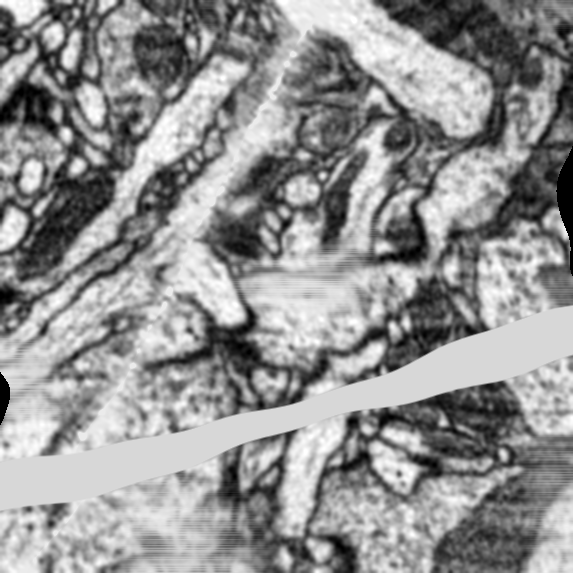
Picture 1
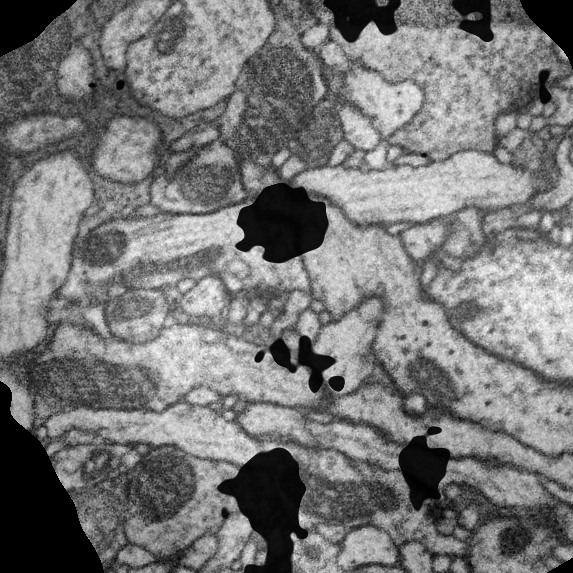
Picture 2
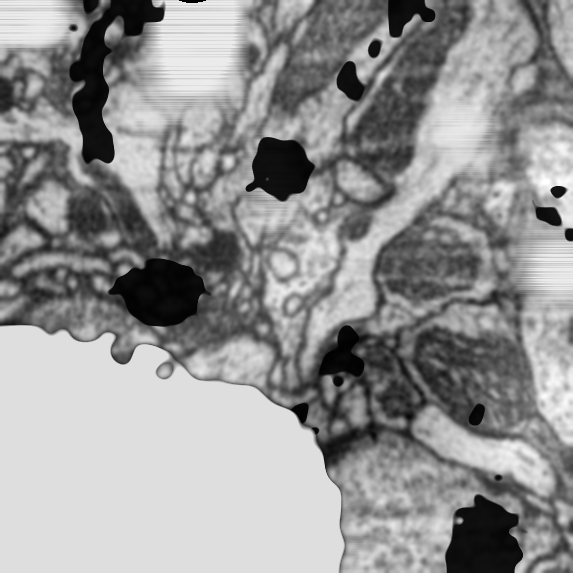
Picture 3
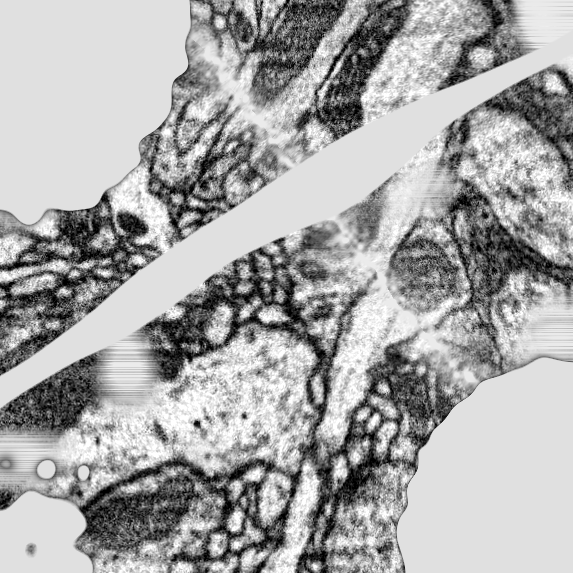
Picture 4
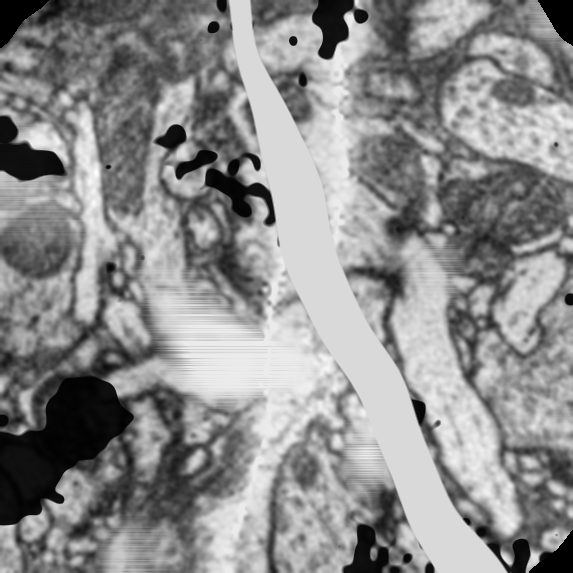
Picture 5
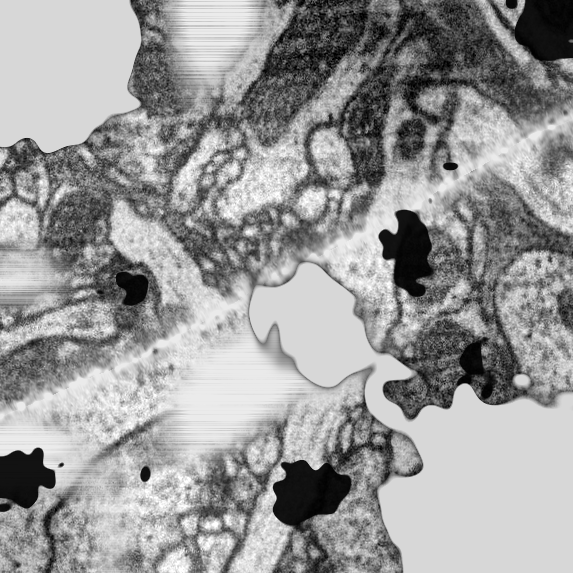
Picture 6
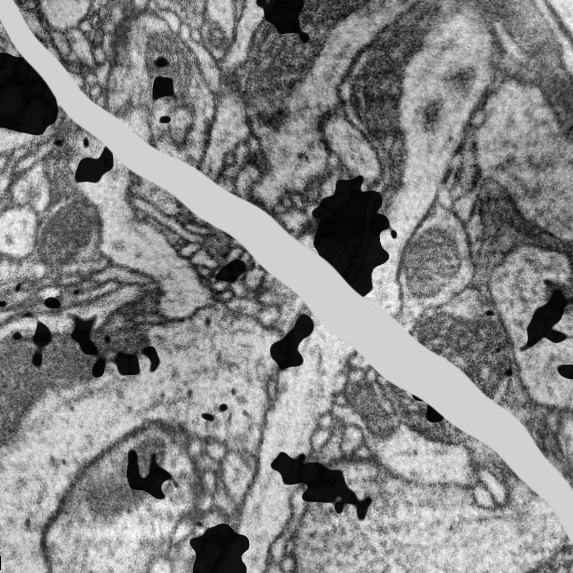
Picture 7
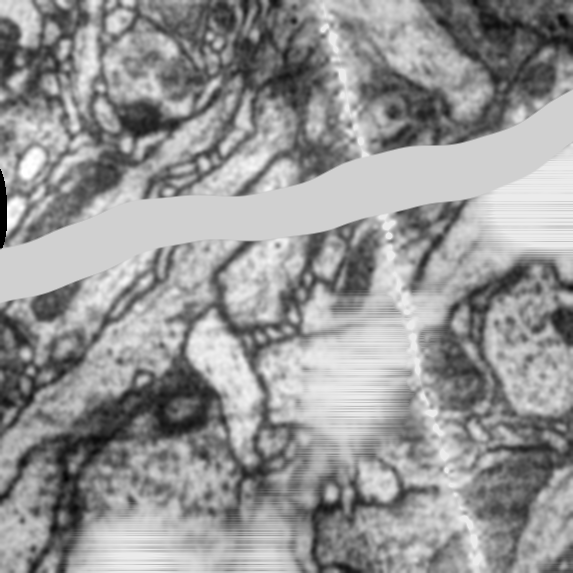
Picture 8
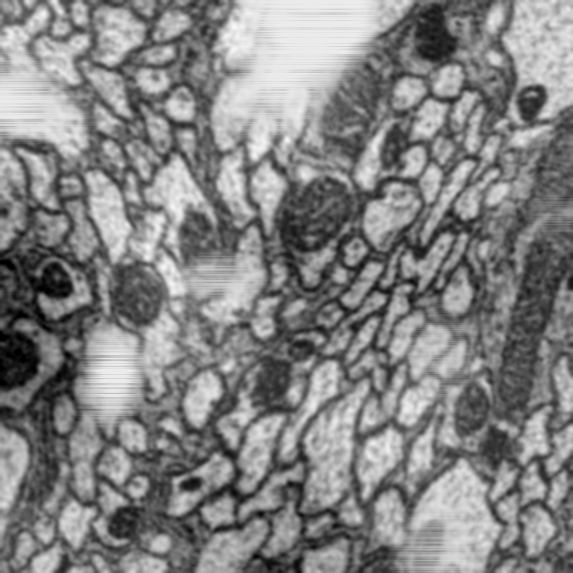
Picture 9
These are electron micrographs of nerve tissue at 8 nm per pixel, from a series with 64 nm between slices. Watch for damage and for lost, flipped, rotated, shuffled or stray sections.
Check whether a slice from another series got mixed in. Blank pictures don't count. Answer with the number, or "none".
9

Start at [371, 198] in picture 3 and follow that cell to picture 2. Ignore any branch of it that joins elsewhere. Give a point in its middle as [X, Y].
[139, 315]

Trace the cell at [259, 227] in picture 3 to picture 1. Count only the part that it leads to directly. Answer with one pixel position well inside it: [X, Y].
[212, 146]

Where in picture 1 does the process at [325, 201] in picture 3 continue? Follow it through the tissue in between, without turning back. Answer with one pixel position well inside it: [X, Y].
[302, 190]

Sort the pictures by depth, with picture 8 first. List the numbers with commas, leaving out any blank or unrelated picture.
8, 1, 2, 5, 6, 7, 4, 3

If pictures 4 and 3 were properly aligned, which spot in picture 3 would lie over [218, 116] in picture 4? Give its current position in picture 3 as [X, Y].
[208, 134]

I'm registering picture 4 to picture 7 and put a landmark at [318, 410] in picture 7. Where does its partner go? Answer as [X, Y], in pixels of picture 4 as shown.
[363, 402]

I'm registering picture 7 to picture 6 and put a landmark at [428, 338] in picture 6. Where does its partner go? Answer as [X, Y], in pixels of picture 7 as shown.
[425, 324]

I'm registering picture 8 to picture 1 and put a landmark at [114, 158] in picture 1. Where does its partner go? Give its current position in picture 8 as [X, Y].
[124, 154]

